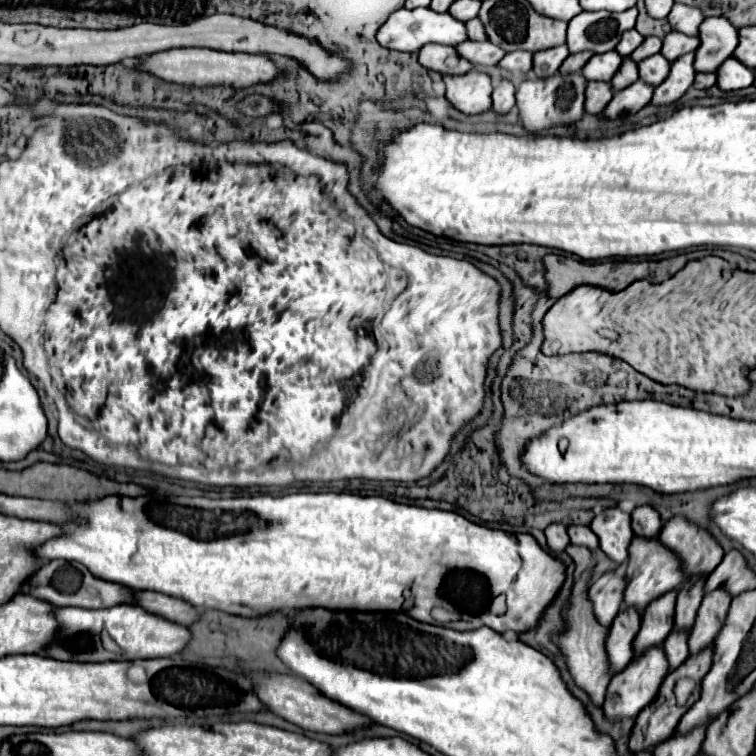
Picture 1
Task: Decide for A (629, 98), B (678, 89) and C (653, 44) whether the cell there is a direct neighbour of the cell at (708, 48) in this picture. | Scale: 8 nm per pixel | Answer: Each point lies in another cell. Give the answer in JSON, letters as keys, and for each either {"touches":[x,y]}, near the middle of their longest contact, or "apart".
{"A":"apart","B":{"touches":[693,63]},"C":"apart"}

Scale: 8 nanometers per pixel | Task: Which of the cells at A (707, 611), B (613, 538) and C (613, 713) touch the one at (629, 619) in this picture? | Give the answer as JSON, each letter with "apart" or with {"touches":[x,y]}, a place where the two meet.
{"A":"apart","B":"apart","C":{"touches":[624,667]}}

